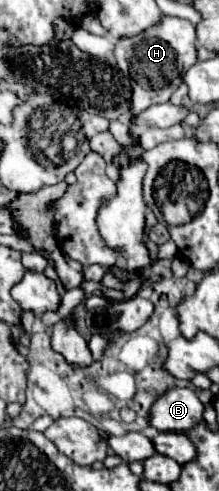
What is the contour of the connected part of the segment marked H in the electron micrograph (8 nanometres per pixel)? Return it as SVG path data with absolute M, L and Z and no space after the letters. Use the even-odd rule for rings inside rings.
M162 17L162 23L146 29L144 33L116 43L114 55L122 73L130 77L132 83L132 113L140 113L156 103L166 103L170 95L182 83L182 77L196 59L196 29L190 21L178 17Z

